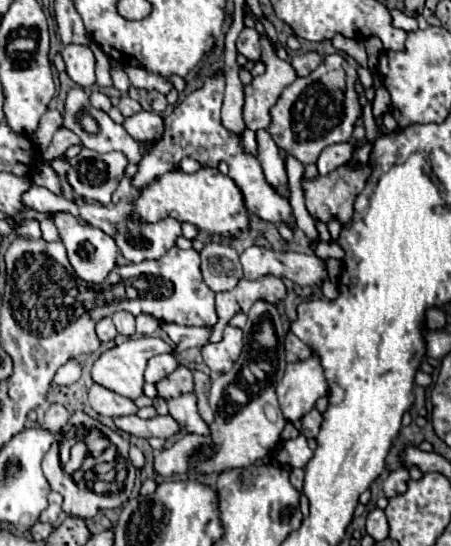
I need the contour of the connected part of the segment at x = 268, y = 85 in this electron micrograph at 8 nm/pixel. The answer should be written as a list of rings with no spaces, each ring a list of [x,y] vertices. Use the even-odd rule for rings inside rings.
[[[266,38],[260,40],[260,46],[262,46],[262,62],[266,64],[266,72],[262,76],[256,76],[248,86],[244,86],[244,96],[246,96],[244,120],[246,126],[254,132],[270,126],[272,122],[270,108],[276,104],[282,90],[298,78],[290,62],[280,60]]]

